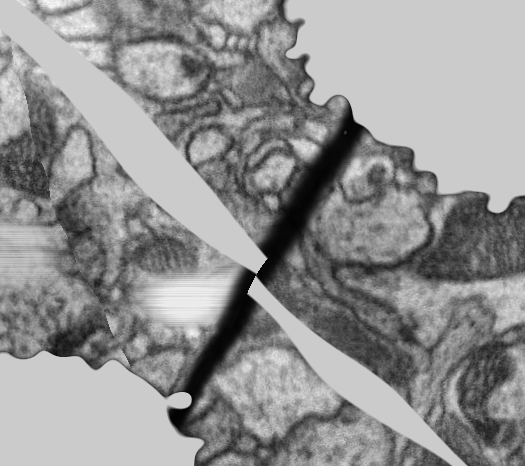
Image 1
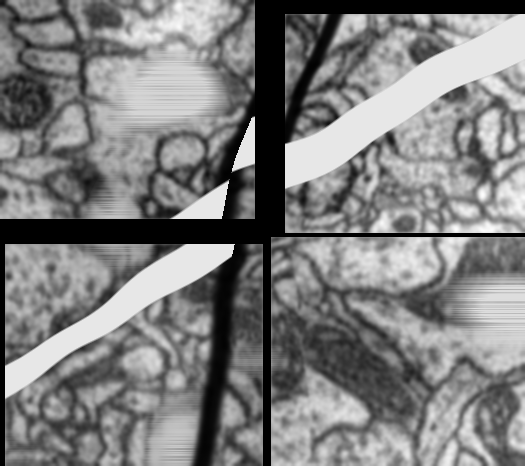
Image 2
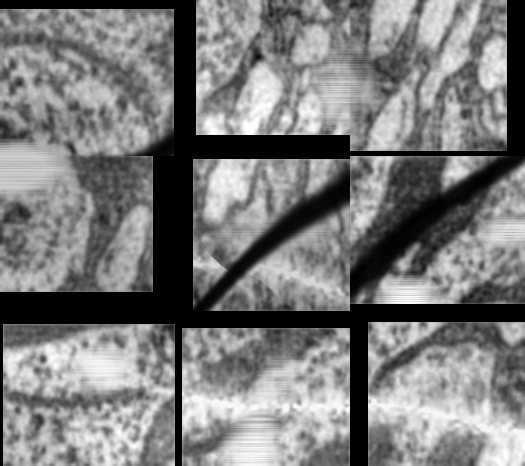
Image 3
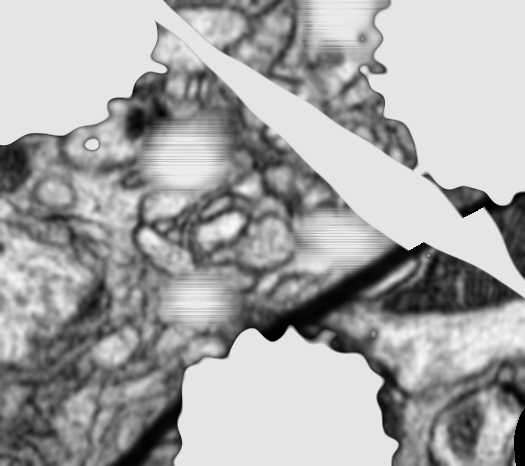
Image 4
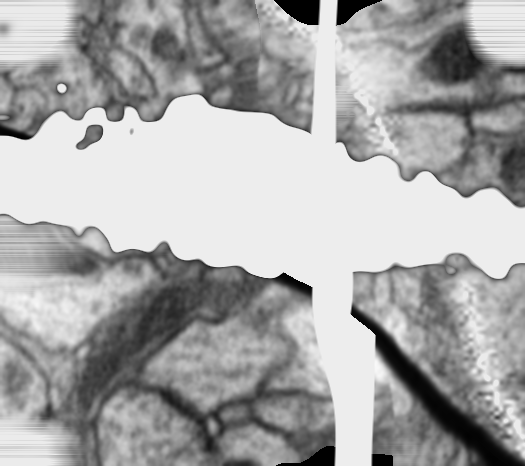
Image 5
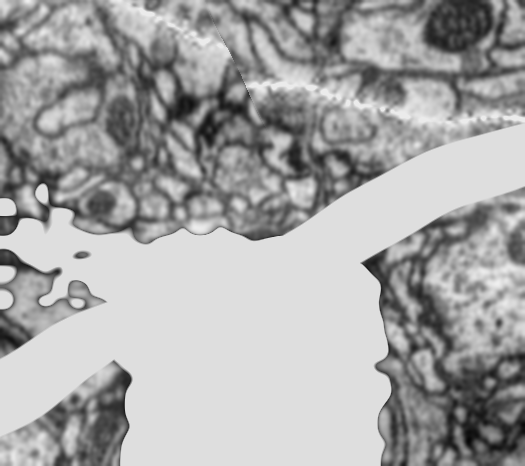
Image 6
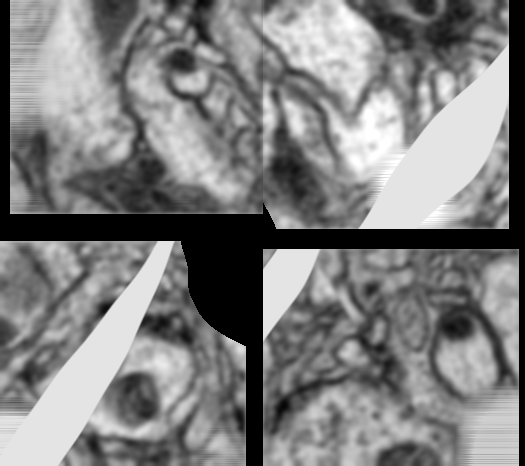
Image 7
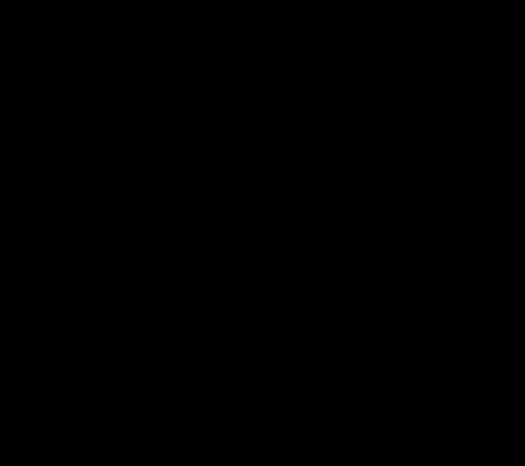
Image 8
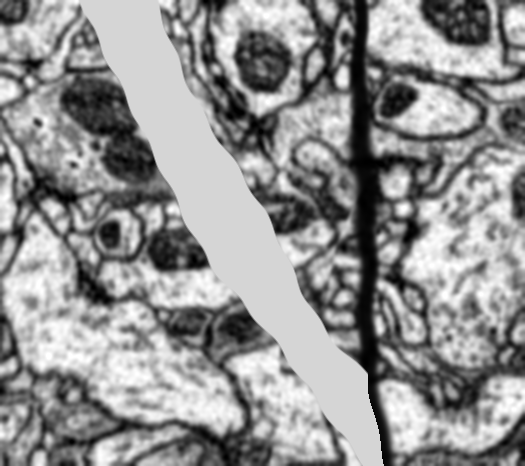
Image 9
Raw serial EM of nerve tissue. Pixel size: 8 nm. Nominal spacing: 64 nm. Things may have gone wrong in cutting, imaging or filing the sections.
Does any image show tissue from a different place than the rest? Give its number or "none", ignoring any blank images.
3

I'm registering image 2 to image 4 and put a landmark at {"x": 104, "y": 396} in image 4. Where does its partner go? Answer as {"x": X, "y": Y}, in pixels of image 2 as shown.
{"x": 146, "y": 402}

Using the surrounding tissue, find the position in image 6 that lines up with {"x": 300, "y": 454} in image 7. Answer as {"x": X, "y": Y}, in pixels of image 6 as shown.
{"x": 473, "y": 318}

